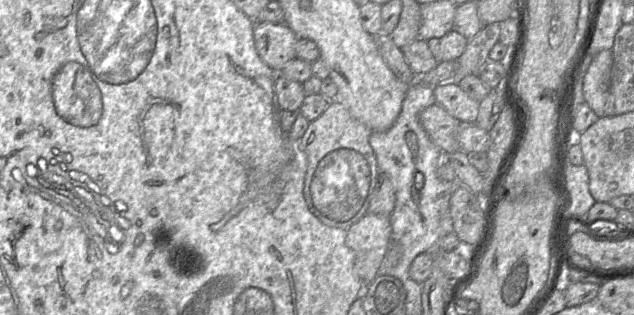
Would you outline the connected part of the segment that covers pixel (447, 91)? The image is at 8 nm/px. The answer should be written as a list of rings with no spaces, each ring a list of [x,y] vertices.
[[[446,81],[433,89],[435,104],[460,122],[475,122],[479,102],[464,92],[457,81]]]

